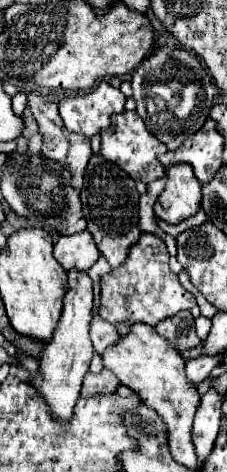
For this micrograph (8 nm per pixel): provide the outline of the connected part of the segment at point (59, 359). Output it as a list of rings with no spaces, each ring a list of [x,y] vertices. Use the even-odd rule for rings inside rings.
[[[68,271],[68,283],[70,283],[70,289],[64,297],[64,311],[54,331],[54,339],[44,347],[38,373],[32,373],[28,379],[40,391],[40,395],[46,397],[46,403],[50,403],[52,415],[58,421],[66,421],[72,417],[74,405],[80,397],[82,379],[88,373],[88,365],[94,355],[90,335],[88,335],[88,327],[92,319],[92,305],[94,305],[92,279],[88,277],[88,271]]]

